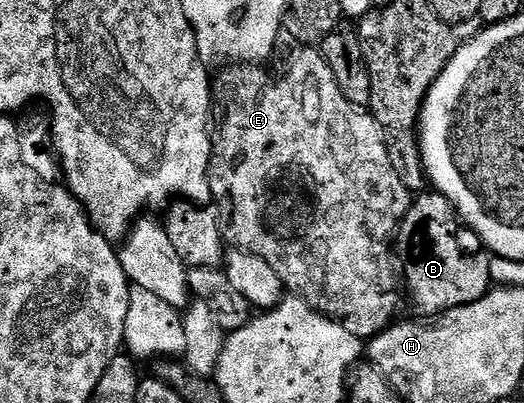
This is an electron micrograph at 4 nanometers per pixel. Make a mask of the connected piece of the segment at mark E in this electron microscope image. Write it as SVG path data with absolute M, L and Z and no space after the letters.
M306 48L301 53L279 82L273 82L258 64L230 64L217 71L212 82L212 102L217 113L218 110L222 113L222 119L219 122L217 119L216 141L210 151L212 202L217 213L224 219L224 238L231 247L247 250L252 256L260 256L260 260L272 264L276 276L280 276L283 287L291 295L304 299L318 313L325 314L348 328L352 336L369 340L382 333L399 317L398 305L404 302L400 270L392 257L392 239L397 235L402 217L408 212L412 195L404 188L404 184L400 184L400 176L396 176L392 160L388 160L386 141L374 115L363 107L352 105L344 92L340 92L336 76L332 76L332 68L328 68L324 56L317 49Z

